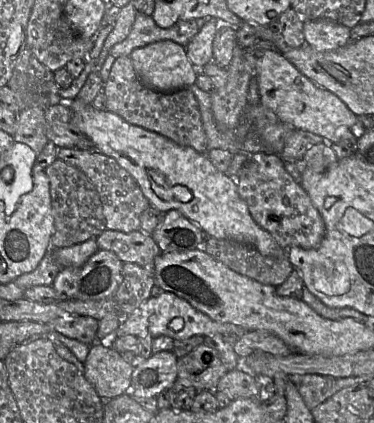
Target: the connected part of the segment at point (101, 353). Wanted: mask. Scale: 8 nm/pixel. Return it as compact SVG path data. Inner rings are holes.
M96 342L84 362L84 376L104 400L127 394L134 366L111 346Z

